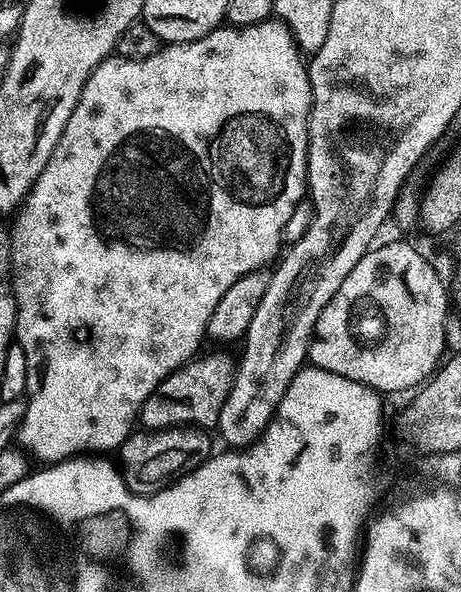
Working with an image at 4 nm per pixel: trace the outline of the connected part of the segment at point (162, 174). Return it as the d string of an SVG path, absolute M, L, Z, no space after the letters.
M269 18L260 24L252 24L249 28L233 28L221 26L206 33L202 38L191 40L188 44L169 44L161 47L150 58L145 60L125 60L123 58L109 58L102 61L90 74L86 86L80 95L78 106L74 106L74 114L70 114L70 122L66 122L66 130L54 146L54 154L48 165L38 174L34 186L28 192L27 198L15 213L16 229L10 232L10 263L12 266L12 293L16 299L16 331L14 333L15 343L22 346L26 354L26 374L28 375L27 404L25 406L24 420L21 421L18 431L18 444L21 449L29 450L38 459L44 460L45 465L58 464L62 460L70 460L81 454L108 454L108 451L119 449L120 445L132 435L134 425L140 415L140 408L150 398L150 394L167 378L171 372L177 372L197 355L200 343L205 343L210 314L214 314L214 306L246 274L263 269L268 266L272 259L277 259L280 248L280 231L292 220L300 199L305 199L308 188L308 115L312 109L312 87L308 77L305 57L299 48L296 47L296 39L292 32L279 19Z

